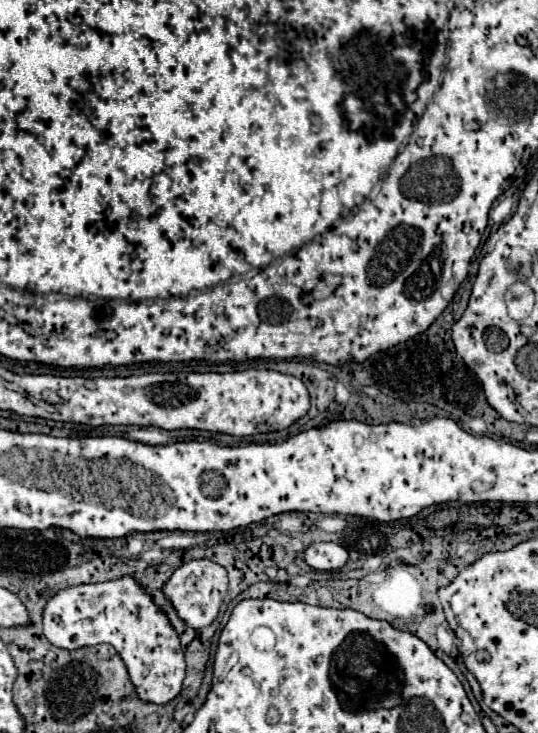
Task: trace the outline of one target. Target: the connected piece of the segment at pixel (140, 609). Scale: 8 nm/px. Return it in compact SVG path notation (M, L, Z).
M131 578L99 584L81 584L57 592L43 610L43 635L58 648L75 650L109 642L127 664L131 682L141 700L165 704L181 692L185 658L167 616L155 608L151 596Z

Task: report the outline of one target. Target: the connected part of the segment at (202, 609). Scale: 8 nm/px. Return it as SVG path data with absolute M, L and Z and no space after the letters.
M191 560L183 566L179 566L171 578L163 584L165 598L173 604L179 618L193 630L201 630L209 626L223 604L223 598L227 594L227 570L221 564L215 564L211 560Z

